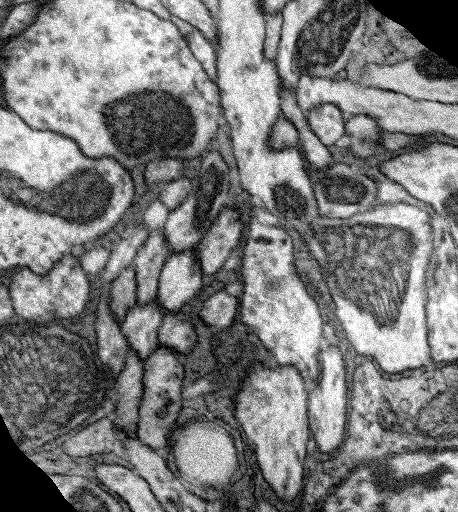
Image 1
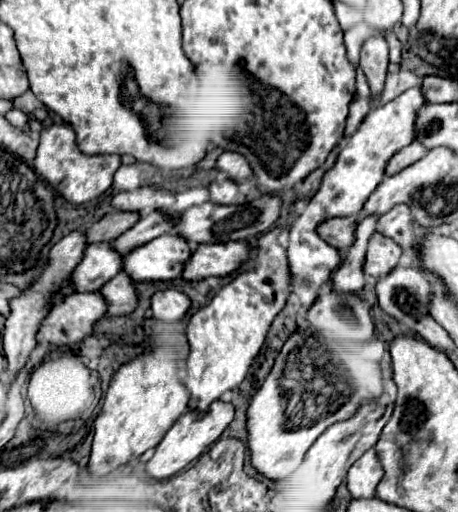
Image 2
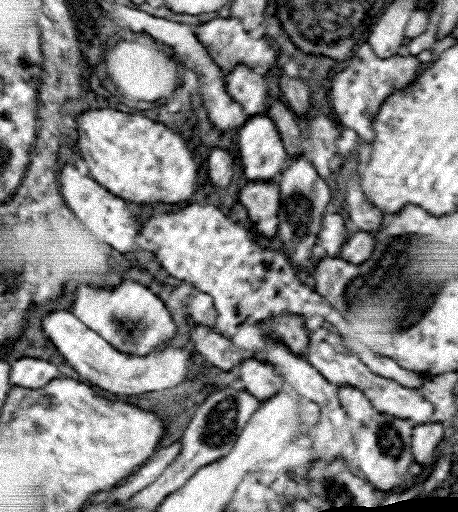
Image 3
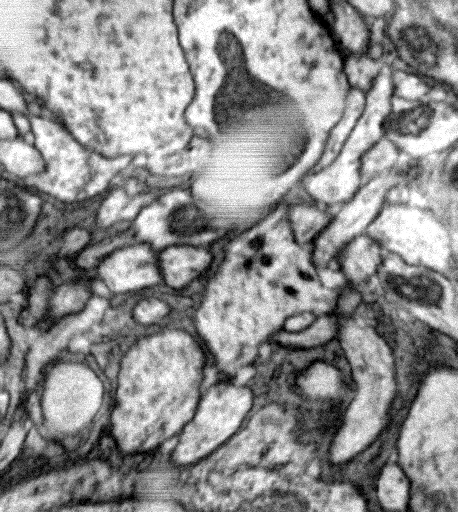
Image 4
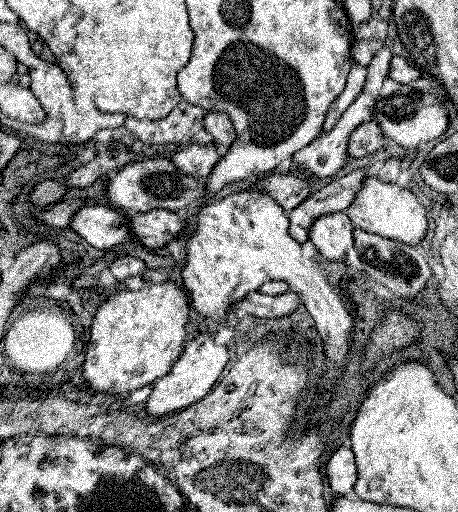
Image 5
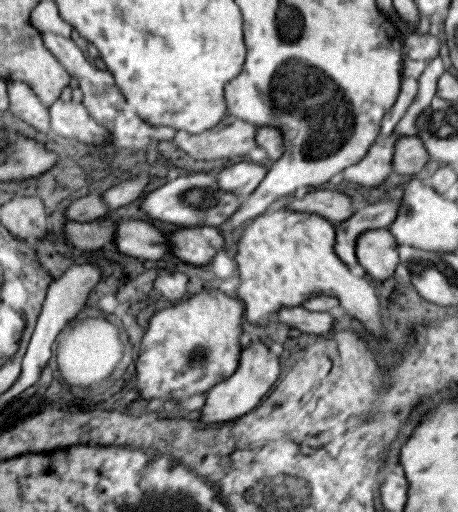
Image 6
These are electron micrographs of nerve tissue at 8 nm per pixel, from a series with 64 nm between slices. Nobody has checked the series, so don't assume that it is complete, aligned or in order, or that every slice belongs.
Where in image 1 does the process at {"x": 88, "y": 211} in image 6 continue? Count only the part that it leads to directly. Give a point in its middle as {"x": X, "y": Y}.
{"x": 123, "y": 298}

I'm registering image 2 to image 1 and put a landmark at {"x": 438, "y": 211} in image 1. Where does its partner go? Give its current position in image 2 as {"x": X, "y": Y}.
{"x": 397, "y": 397}

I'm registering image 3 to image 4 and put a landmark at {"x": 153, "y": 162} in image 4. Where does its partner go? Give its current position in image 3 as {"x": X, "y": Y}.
{"x": 361, "y": 166}

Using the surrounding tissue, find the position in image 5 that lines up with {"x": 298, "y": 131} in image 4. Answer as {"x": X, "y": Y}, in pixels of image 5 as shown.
{"x": 300, "y": 104}

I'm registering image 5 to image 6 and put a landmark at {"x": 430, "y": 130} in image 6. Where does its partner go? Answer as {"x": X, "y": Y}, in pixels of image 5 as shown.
{"x": 378, "y": 112}

